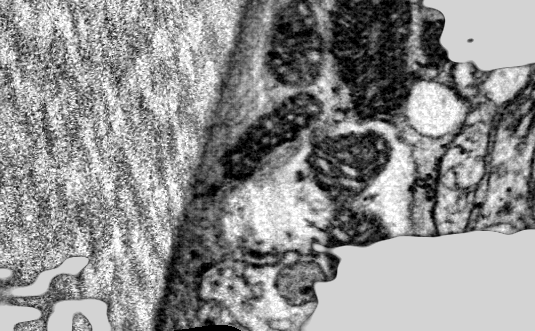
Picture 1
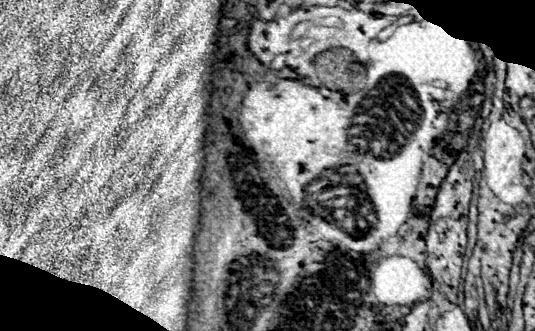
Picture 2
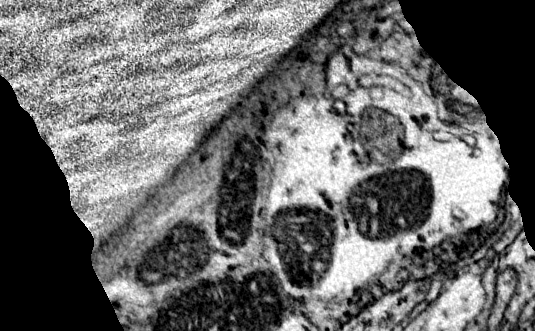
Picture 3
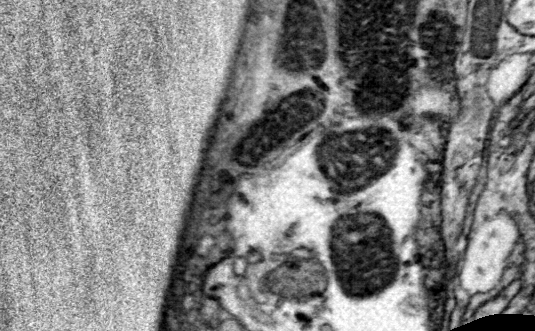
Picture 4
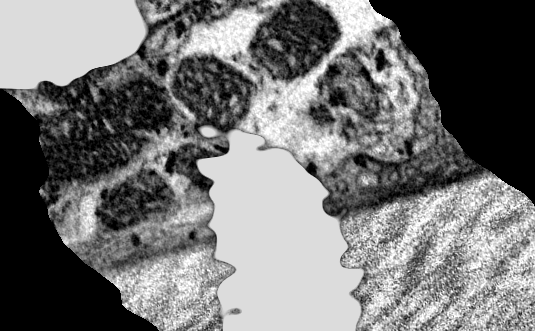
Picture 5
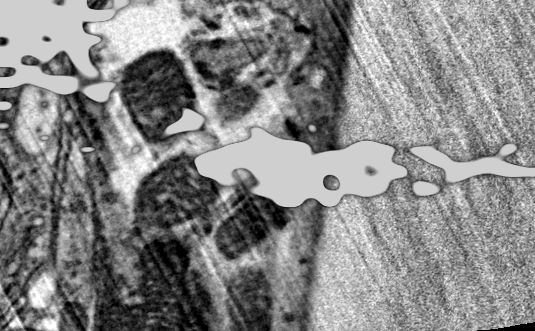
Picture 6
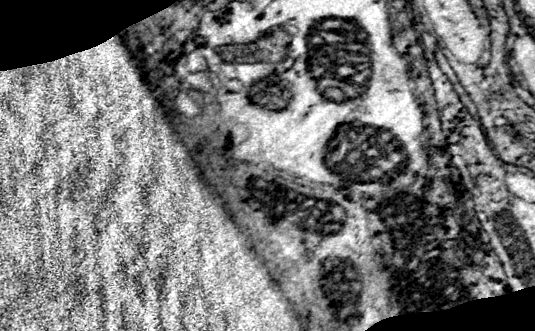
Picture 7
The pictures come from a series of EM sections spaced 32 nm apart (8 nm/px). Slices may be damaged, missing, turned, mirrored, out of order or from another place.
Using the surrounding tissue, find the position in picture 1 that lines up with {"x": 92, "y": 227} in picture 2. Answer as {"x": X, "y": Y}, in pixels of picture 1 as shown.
{"x": 129, "y": 43}

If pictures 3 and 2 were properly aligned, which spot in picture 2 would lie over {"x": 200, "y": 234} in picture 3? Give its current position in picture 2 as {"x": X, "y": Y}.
{"x": 257, "y": 260}

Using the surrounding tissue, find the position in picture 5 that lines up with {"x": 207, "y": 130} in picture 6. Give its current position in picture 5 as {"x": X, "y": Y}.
{"x": 278, "y": 97}

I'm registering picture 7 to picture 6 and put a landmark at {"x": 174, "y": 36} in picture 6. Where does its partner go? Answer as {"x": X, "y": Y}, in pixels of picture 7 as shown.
{"x": 298, "y": 9}

